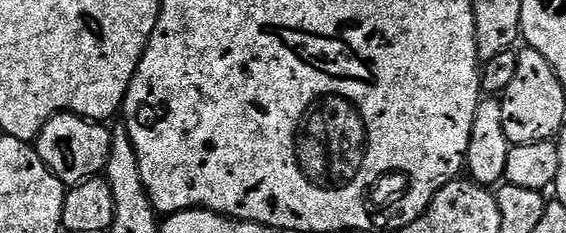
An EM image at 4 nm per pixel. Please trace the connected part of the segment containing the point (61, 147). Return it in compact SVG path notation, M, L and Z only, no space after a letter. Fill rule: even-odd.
M61 114L48 119L46 126L36 137L34 147L44 165L65 186L71 186L99 177L107 169L112 149L112 134L103 123L85 120L83 116Z

